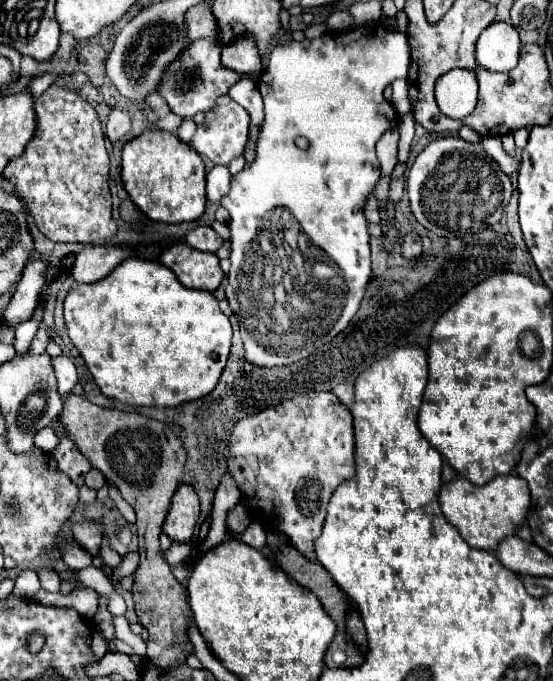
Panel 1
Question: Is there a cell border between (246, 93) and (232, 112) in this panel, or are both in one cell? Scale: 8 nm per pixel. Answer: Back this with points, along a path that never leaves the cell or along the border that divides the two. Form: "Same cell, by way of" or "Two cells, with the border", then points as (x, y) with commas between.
Two cells, with the border (228, 94), (233, 101), (242, 105), (251, 116), (248, 143), (246, 144), (244, 154)

